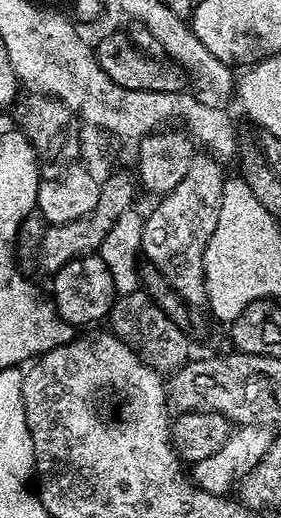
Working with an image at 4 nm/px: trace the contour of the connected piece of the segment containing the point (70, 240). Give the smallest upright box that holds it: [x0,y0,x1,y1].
[38,173,136,274]

